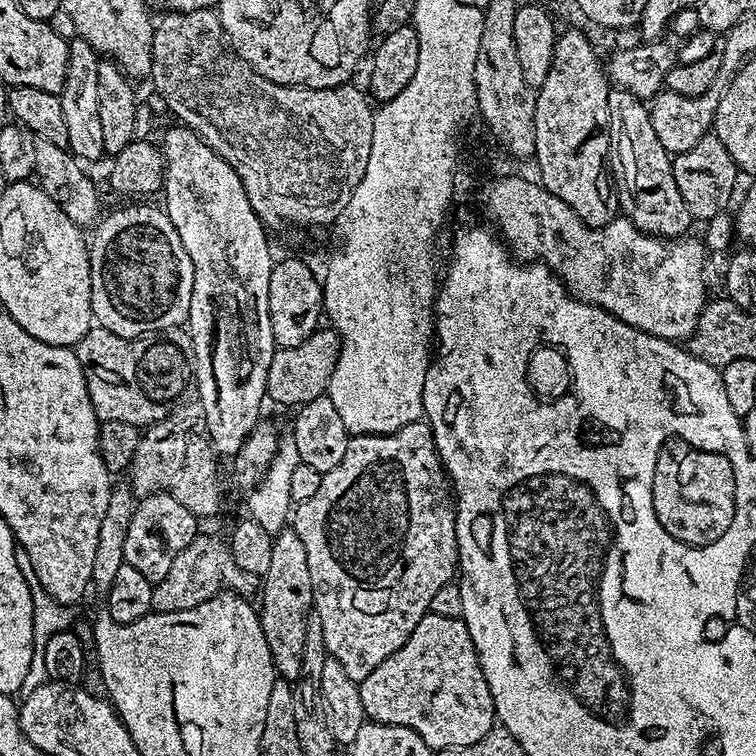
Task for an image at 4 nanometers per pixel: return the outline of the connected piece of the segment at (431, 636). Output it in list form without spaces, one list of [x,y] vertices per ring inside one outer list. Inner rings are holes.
[[[427,614],[418,622],[409,640],[359,683],[364,715],[373,723],[413,728],[433,750],[470,746],[483,738],[497,719],[494,702],[488,704],[490,690],[484,692],[486,678],[480,680],[482,672],[476,672],[477,664],[474,641],[463,619]]]

